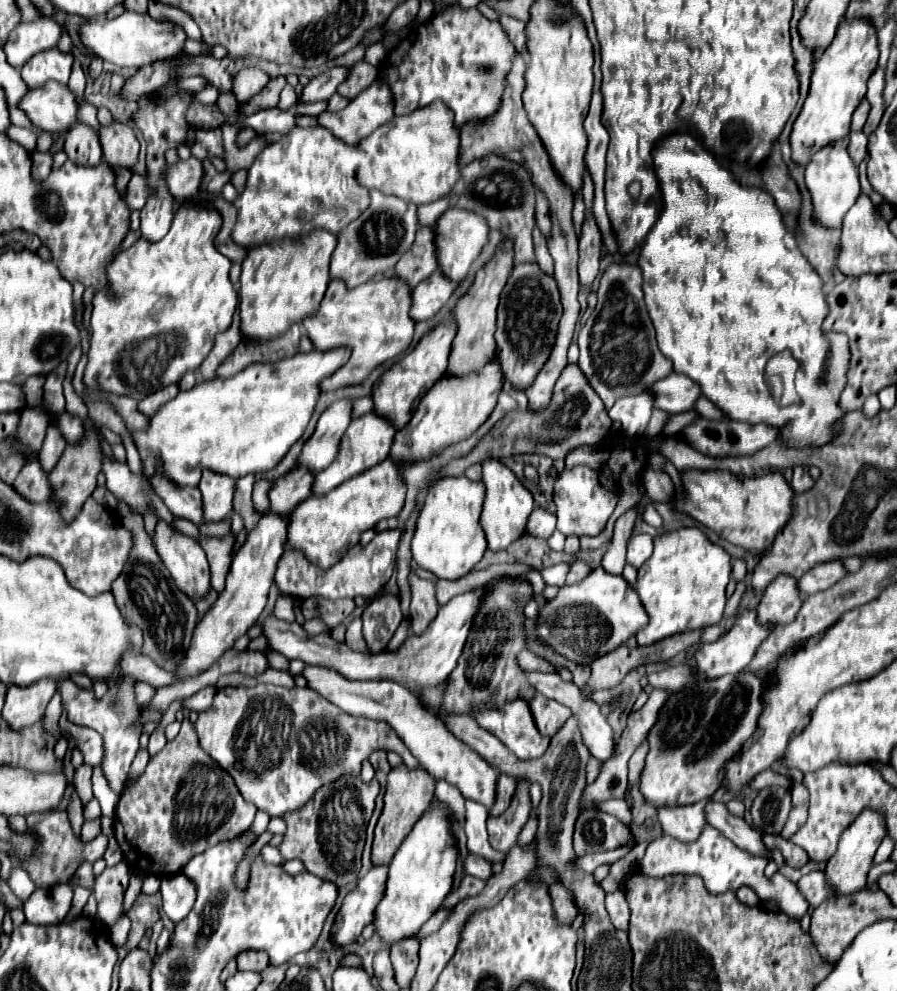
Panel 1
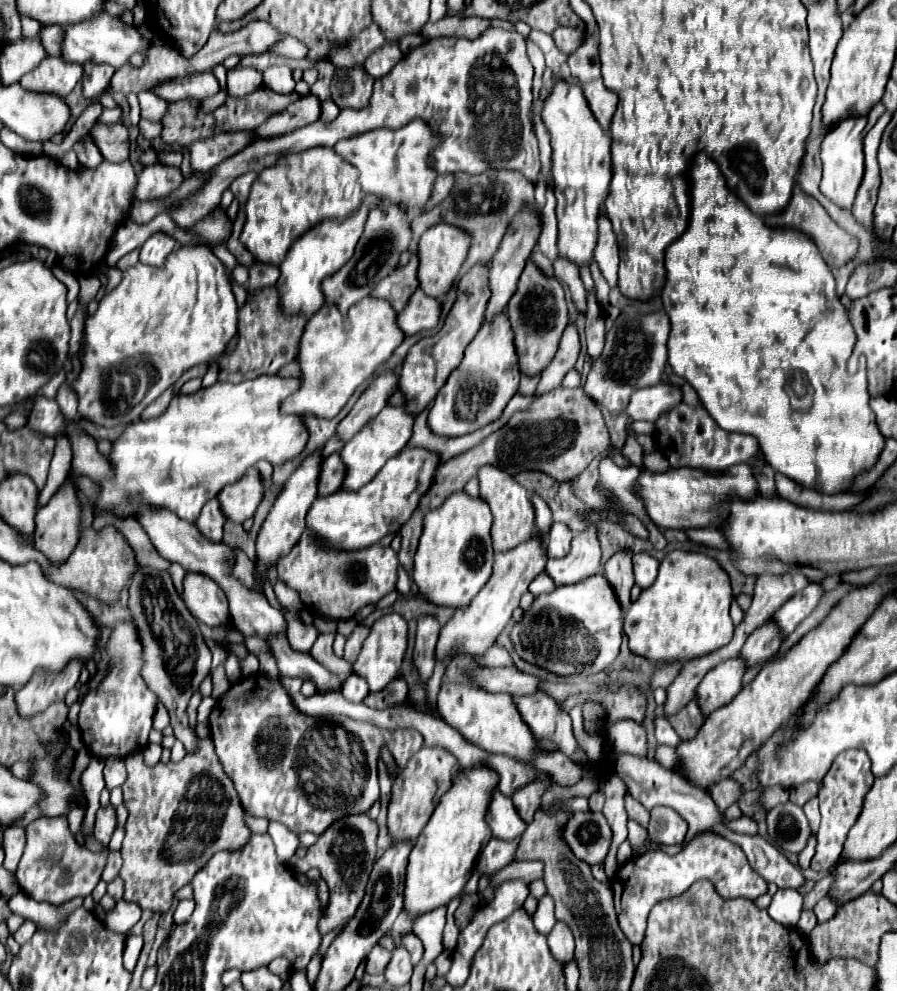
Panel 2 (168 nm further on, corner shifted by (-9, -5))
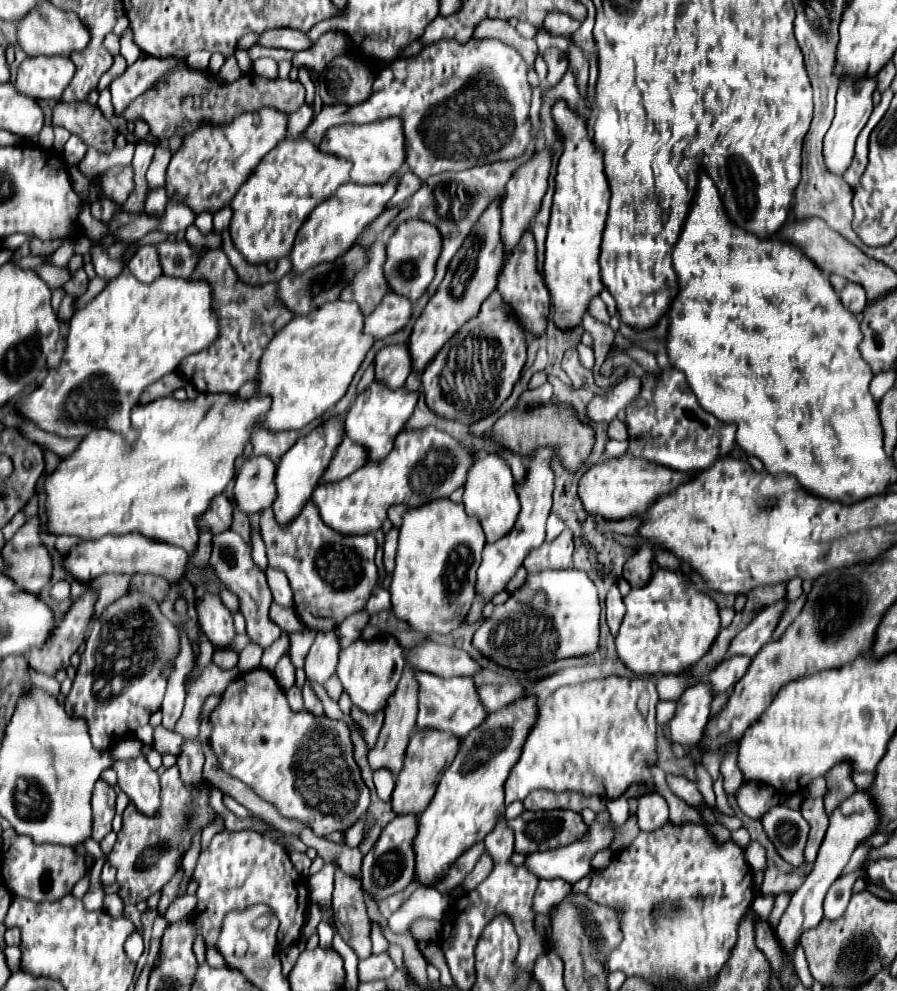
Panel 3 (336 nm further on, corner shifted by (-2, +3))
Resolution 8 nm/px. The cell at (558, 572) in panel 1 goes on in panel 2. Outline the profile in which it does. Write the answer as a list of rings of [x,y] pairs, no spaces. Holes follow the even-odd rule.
[[[540,572],[540,574],[534,578],[532,586],[530,586],[530,592],[532,592],[534,596],[550,594],[552,590],[556,590],[556,584],[554,584],[552,578],[548,578],[548,574],[544,574],[544,572]]]

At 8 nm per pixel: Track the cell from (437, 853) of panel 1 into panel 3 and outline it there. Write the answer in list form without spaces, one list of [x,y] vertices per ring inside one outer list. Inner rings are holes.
[[[527,692],[517,702],[511,702],[503,710],[489,714],[479,728],[471,730],[471,734],[461,740],[459,754],[455,756],[453,764],[443,772],[431,804],[419,816],[419,832],[415,840],[415,850],[417,850],[415,880],[419,884],[433,886],[449,868],[449,864],[453,864],[465,850],[469,850],[469,846],[483,840],[489,834],[489,830],[493,830],[493,826],[497,826],[497,822],[505,816],[503,784],[505,784],[505,778],[509,778],[509,770],[513,770],[513,766],[517,764],[527,732],[533,728],[535,720],[537,720],[537,698],[531,692]]]

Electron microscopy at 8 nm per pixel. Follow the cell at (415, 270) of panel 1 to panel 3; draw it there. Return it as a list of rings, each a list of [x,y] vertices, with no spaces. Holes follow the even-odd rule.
[[[375,240],[369,246],[369,262],[365,270],[357,270],[353,282],[341,292],[341,300],[351,300],[359,304],[361,314],[369,316],[381,298],[389,292],[389,286],[383,278],[383,264],[385,264],[385,246]]]

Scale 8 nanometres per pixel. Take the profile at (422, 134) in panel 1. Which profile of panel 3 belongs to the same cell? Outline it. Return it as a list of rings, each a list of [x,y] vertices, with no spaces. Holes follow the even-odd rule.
[[[385,118],[365,126],[333,126],[325,132],[319,150],[345,158],[353,164],[349,176],[355,184],[381,184],[387,182],[405,162],[405,134],[399,118]]]

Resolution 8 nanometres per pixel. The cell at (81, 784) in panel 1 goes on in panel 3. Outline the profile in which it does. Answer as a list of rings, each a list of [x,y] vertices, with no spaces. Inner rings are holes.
[[[97,860],[95,862],[95,866],[93,866],[93,870],[91,870],[91,874],[89,874],[89,878],[91,878],[91,888],[89,888],[89,892],[83,896],[83,904],[85,904],[85,908],[87,910],[101,910],[103,908],[103,896],[105,896],[105,892],[103,892],[103,882],[101,882],[101,868],[103,868],[103,860]]]

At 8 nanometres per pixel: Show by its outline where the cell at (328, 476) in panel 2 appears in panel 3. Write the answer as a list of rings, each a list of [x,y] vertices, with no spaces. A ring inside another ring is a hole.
[[[345,438],[343,444],[339,446],[335,458],[331,460],[329,468],[325,470],[321,482],[341,480],[365,464],[367,464],[365,462],[365,450],[361,450],[361,446],[353,446],[353,442],[349,442],[349,438]]]

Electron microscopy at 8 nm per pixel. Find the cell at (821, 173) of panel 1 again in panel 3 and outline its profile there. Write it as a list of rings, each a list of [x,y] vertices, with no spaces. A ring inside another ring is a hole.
[[[845,76],[839,84],[839,92],[837,92],[837,110],[835,110],[835,118],[833,124],[829,128],[829,132],[825,134],[825,142],[823,142],[823,156],[825,156],[825,164],[833,174],[843,174],[851,160],[853,160],[853,148],[855,148],[855,140],[859,136],[859,132],[863,130],[865,122],[869,120],[869,114],[873,112],[873,102],[871,102],[871,94],[875,92],[877,80],[875,78],[849,78]]]

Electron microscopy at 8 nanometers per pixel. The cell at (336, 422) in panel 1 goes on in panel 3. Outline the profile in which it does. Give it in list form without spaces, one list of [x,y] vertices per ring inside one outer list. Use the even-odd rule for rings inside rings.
[[[393,344],[385,346],[377,354],[377,366],[375,366],[375,376],[383,380],[391,388],[401,388],[411,374],[411,354],[407,344]]]

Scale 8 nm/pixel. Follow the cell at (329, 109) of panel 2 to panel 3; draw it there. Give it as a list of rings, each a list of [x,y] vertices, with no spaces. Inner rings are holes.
[[[309,104],[301,106],[297,112],[289,114],[289,118],[287,118],[287,134],[291,138],[301,138],[301,132],[309,126],[311,118],[313,118],[313,108]]]

